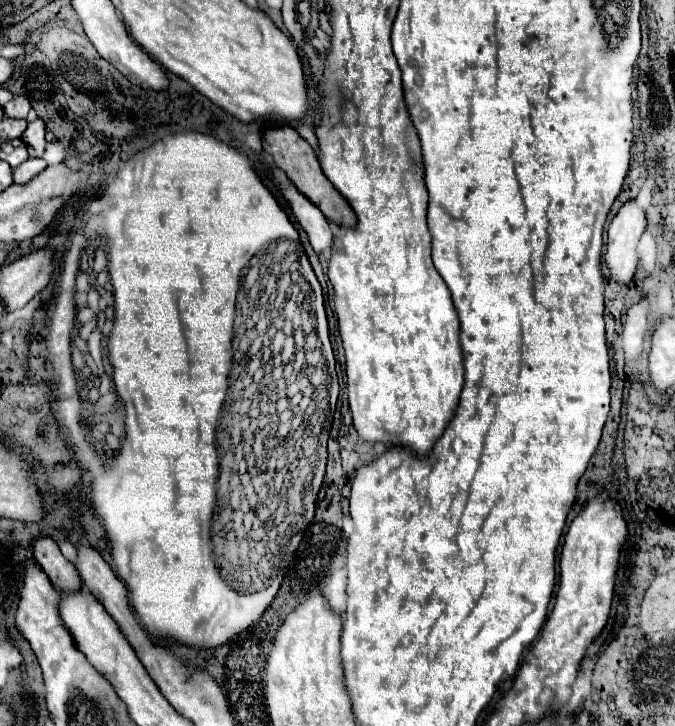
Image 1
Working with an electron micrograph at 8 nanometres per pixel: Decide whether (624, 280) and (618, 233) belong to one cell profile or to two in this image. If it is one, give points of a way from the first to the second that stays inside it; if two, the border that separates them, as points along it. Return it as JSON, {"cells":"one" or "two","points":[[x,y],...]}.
{"cells":"one","points":[[626,257]]}

